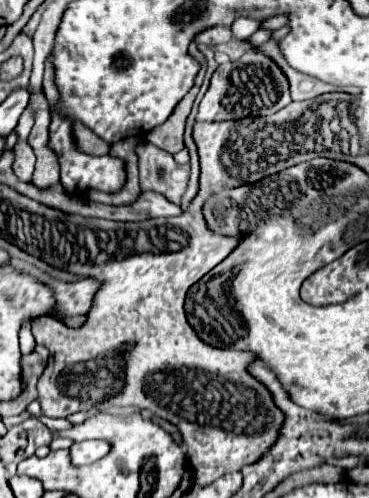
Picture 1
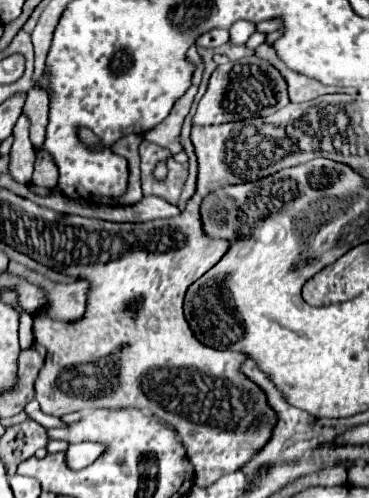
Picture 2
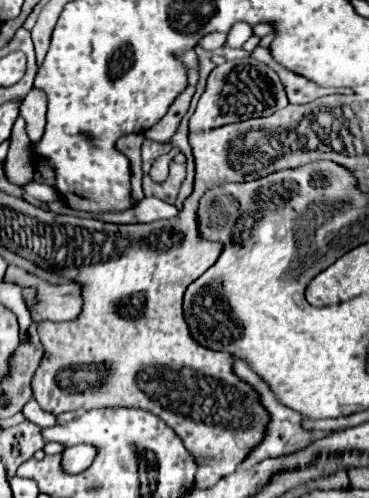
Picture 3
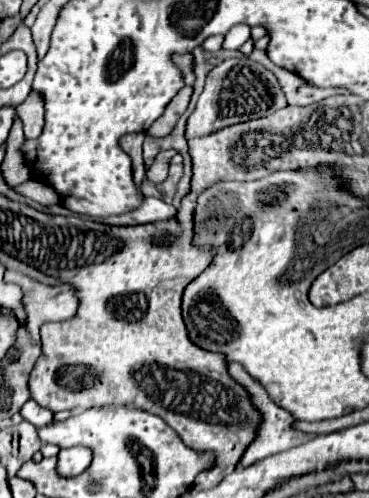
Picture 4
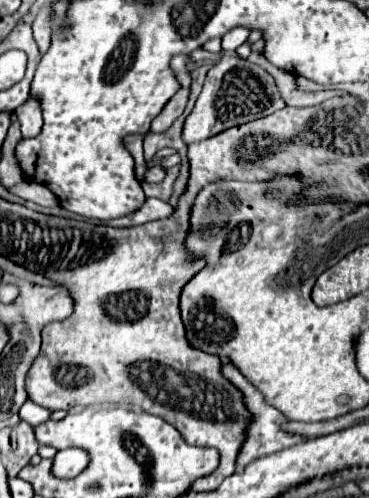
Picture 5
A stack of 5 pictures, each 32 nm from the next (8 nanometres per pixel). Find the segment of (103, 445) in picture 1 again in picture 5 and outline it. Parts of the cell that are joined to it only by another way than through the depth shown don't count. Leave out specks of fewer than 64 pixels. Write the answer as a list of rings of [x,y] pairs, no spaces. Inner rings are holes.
[[[68,448],[68,450],[60,450],[54,456],[50,472],[56,478],[74,478],[86,466],[88,466],[88,454],[84,450],[80,450],[80,448]]]

